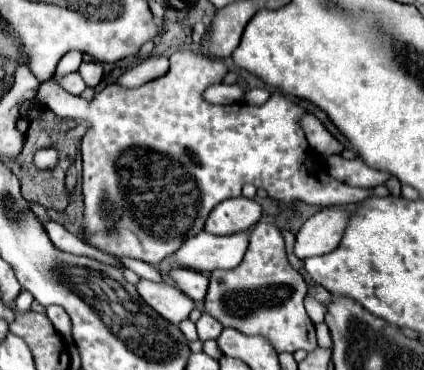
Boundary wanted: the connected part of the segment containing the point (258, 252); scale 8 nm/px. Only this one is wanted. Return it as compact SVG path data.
M256 224L250 232L250 246L244 260L234 270L214 270L210 274L204 312L220 320L222 326L250 336L266 336L276 352L296 352L300 348L310 352L316 348L316 334L302 304L306 292L304 278L288 262L280 230L272 224Z

